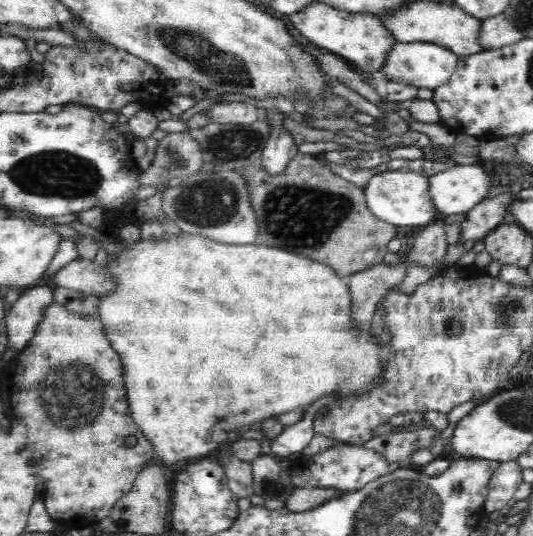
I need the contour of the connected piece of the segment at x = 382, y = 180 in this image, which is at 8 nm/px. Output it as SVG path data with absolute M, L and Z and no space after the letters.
M393 169L371 177L364 187L369 209L383 221L396 226L429 225L442 218L430 194L430 176L412 169Z

